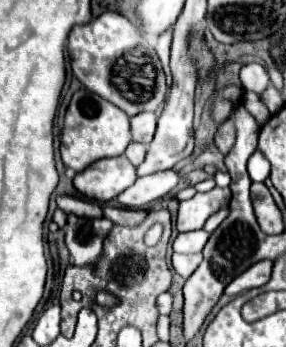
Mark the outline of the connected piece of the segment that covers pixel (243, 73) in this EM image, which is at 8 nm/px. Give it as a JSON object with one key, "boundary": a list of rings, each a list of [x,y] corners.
{"boundary":[[[260,63],[244,65],[244,67],[240,69],[240,81],[242,81],[242,87],[244,87],[246,91],[254,91],[254,93],[258,93],[258,95],[270,85],[268,73],[266,73],[266,69],[264,69]]]}

